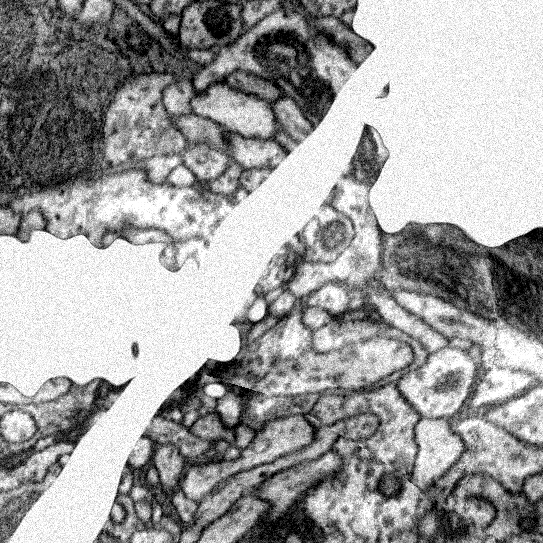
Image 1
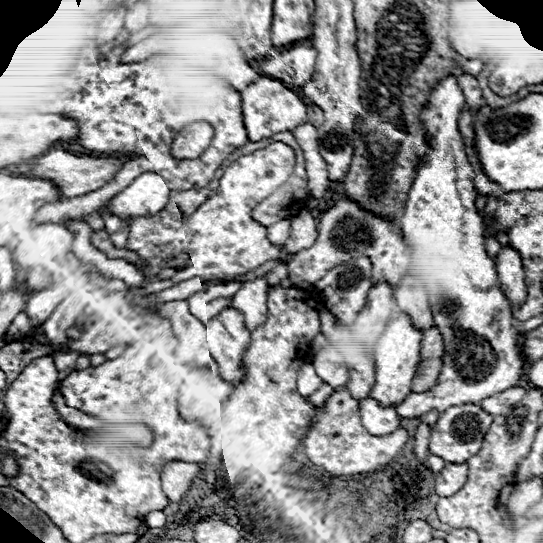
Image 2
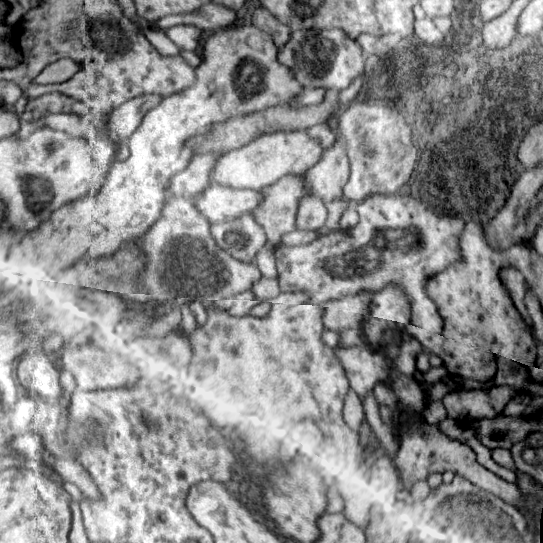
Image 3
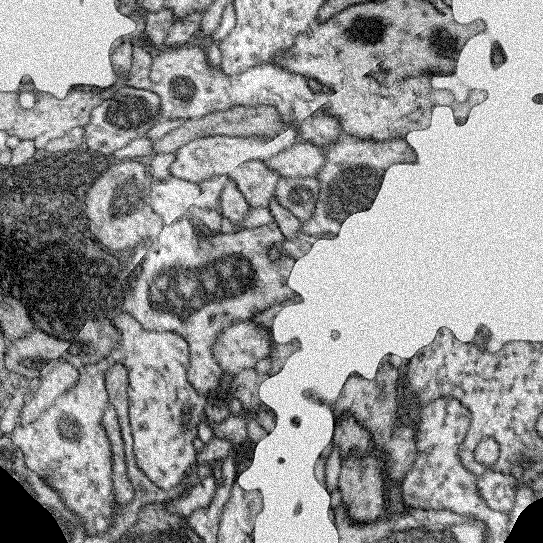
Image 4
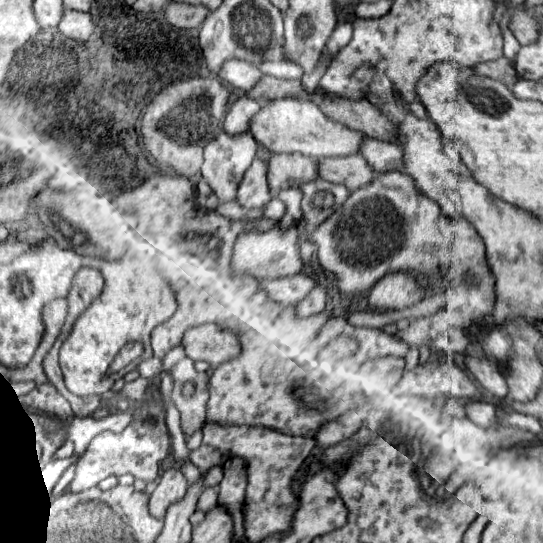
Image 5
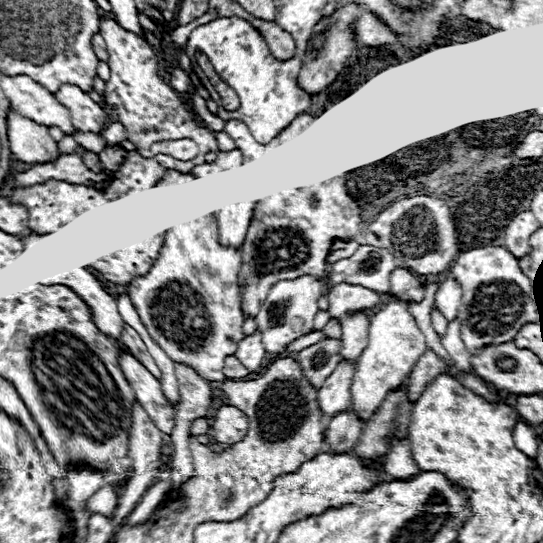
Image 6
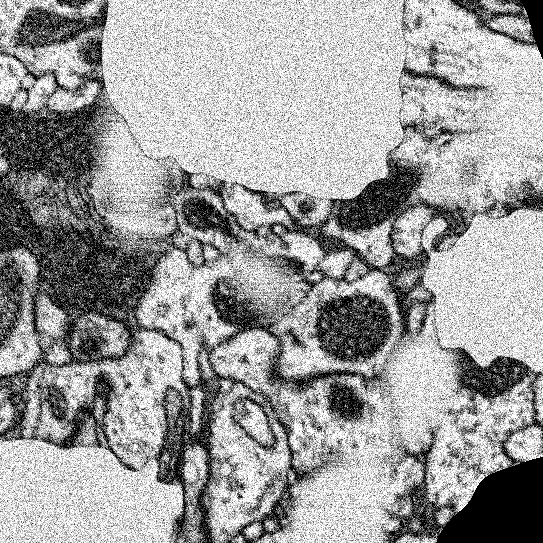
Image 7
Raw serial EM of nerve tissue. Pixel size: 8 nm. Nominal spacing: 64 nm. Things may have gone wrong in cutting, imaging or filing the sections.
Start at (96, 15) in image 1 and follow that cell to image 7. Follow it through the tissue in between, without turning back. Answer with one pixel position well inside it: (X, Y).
(41, 92)

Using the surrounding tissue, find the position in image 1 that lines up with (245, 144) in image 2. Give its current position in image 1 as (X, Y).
(384, 386)

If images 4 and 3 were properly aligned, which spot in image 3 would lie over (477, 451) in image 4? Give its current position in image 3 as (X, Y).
(198, 540)

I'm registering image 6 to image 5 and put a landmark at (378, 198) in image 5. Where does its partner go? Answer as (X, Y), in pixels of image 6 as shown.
(308, 410)

